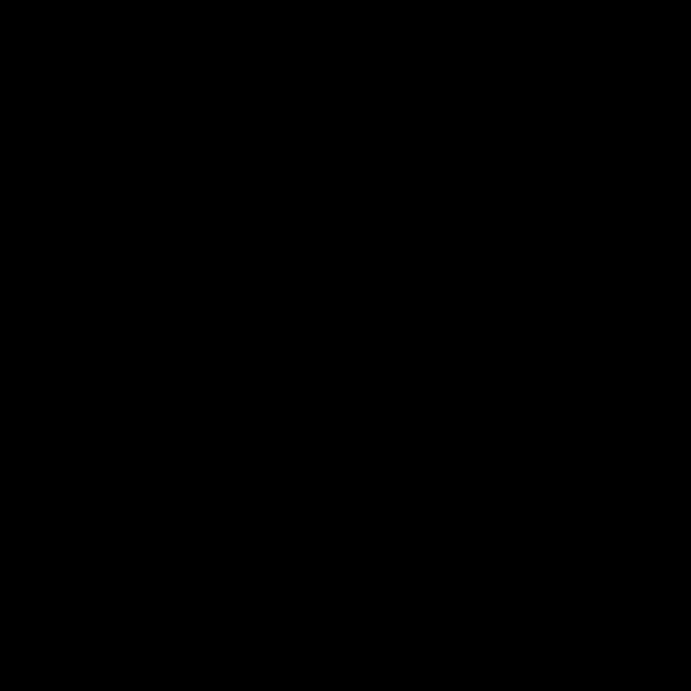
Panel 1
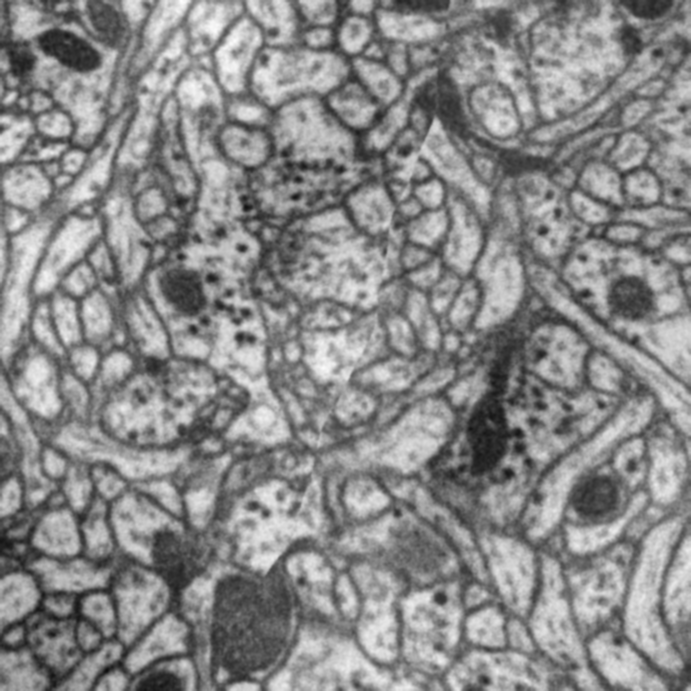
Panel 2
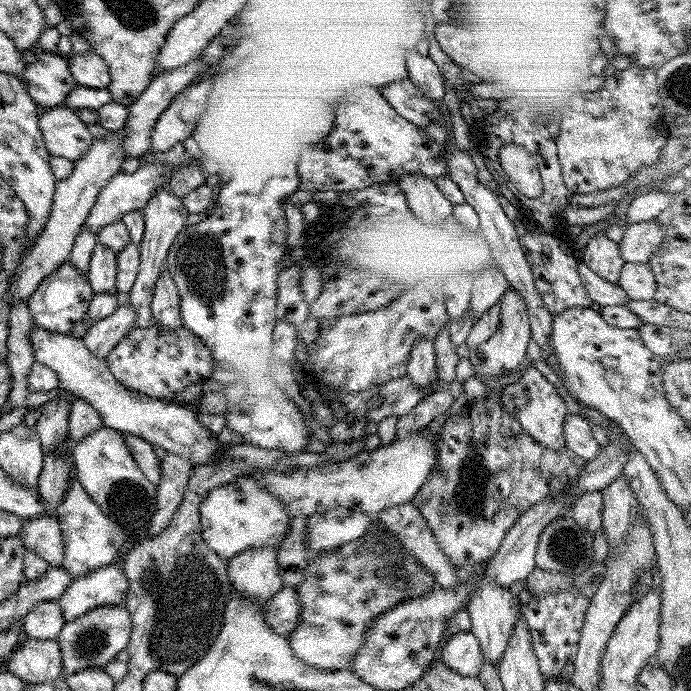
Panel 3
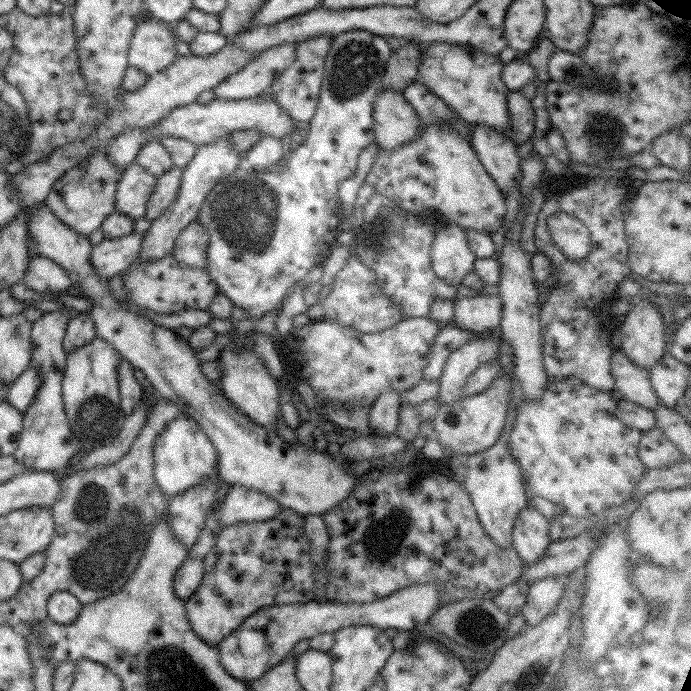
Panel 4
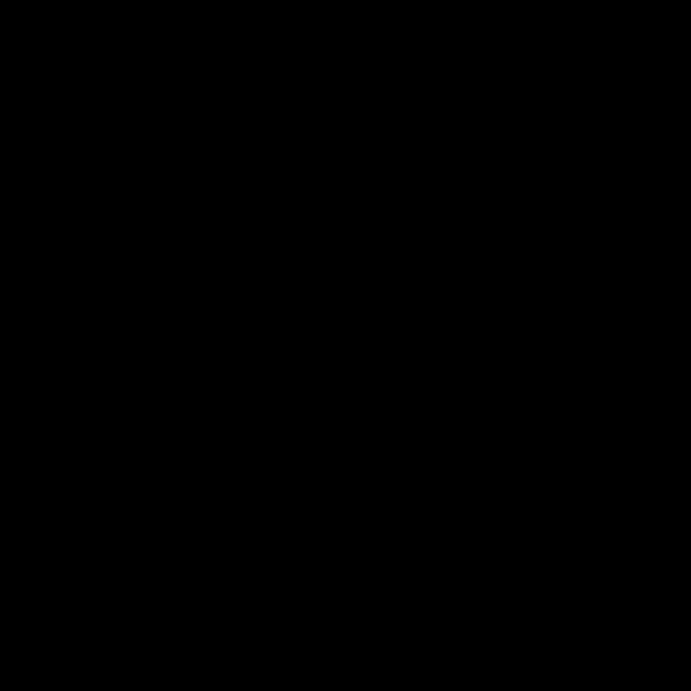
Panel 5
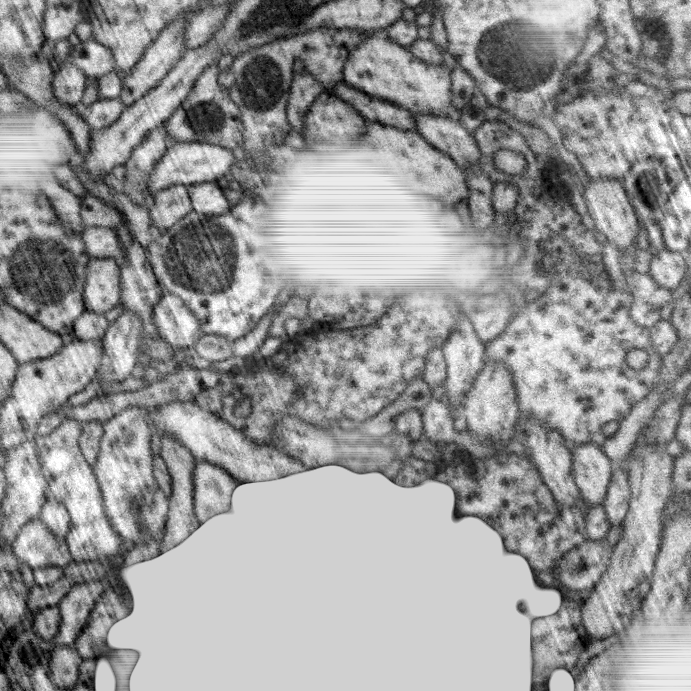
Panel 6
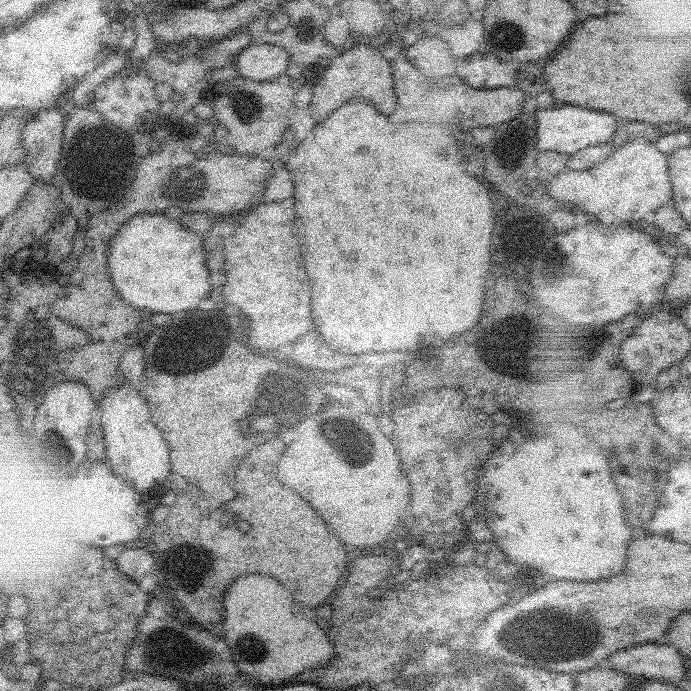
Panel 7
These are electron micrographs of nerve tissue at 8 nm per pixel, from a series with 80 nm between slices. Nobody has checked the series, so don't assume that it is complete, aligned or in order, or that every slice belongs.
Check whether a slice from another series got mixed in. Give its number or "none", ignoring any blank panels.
7

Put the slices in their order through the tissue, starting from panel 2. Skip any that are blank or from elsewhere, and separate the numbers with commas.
2, 3, 4, 6

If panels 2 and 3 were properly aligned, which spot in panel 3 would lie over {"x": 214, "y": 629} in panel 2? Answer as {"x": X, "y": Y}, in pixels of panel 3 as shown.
{"x": 160, "y": 592}

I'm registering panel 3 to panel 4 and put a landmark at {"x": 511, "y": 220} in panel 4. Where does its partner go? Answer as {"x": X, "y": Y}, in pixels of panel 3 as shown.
{"x": 462, "y": 163}

